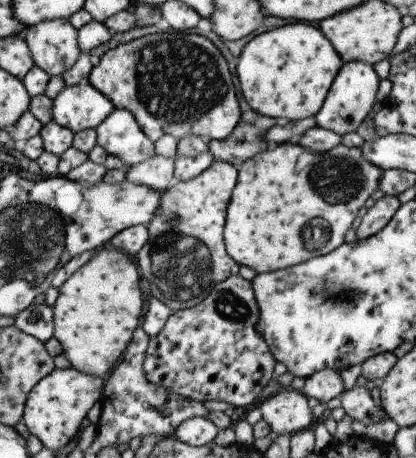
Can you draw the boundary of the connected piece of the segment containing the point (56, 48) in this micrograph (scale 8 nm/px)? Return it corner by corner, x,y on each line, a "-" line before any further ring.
65,19
29,26
24,41
32,63
47,76
61,76
79,57
76,30

